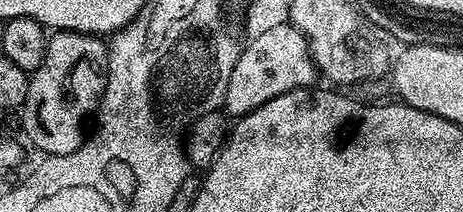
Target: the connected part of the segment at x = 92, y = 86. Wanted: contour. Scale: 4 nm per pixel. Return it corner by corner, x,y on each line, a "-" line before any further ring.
58,30
50,37
47,52
43,56
43,64
39,64
39,68
32,71
27,100
19,111
21,126
25,129
26,136
42,150
40,152
42,155
70,154
81,147
87,137
85,121
88,118
90,121
97,107
101,105
108,73
109,52
106,43
98,35

